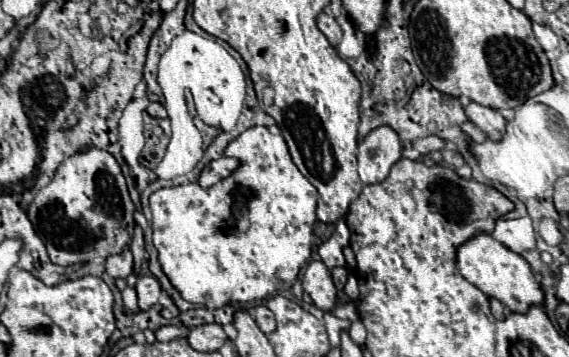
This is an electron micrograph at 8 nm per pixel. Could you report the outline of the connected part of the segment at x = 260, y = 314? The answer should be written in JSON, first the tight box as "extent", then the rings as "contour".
{"extent":[254,304,276,334],"contour":[[[258,304],[254,308],[254,320],[258,324],[258,328],[264,332],[264,334],[270,334],[274,332],[276,328],[276,320],[274,320],[274,314],[264,306],[264,304]]]}

